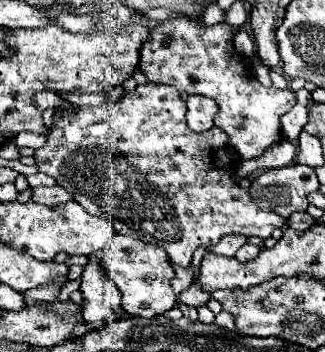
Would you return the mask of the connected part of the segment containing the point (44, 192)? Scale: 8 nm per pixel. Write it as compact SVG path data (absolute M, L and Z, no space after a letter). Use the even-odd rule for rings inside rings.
M54 184L54 186L32 188L32 200L38 204L44 204L44 206L60 206L60 204L66 204L74 198L60 184Z

